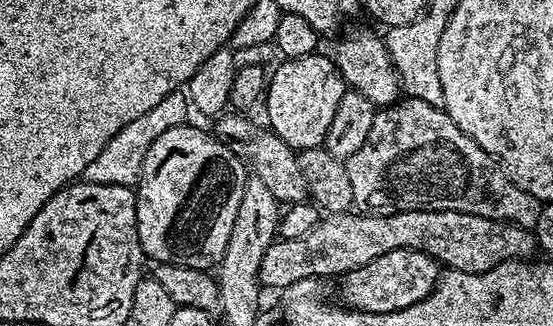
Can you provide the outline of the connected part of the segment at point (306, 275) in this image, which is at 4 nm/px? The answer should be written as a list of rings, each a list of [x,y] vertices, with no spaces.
[[[406,210],[395,212],[389,216],[375,214],[357,214],[355,211],[325,215],[302,238],[289,240],[275,239],[262,258],[260,282],[265,289],[284,288],[291,290],[294,282],[316,280],[320,276],[345,276],[358,266],[366,266],[366,262],[374,262],[374,258],[382,258],[382,254],[390,254],[390,250],[409,248],[422,250],[430,254],[445,269],[453,268],[463,272],[485,272],[507,260],[528,260],[537,255],[536,237],[531,231],[509,220],[491,220],[478,214],[466,214],[458,210]]]

